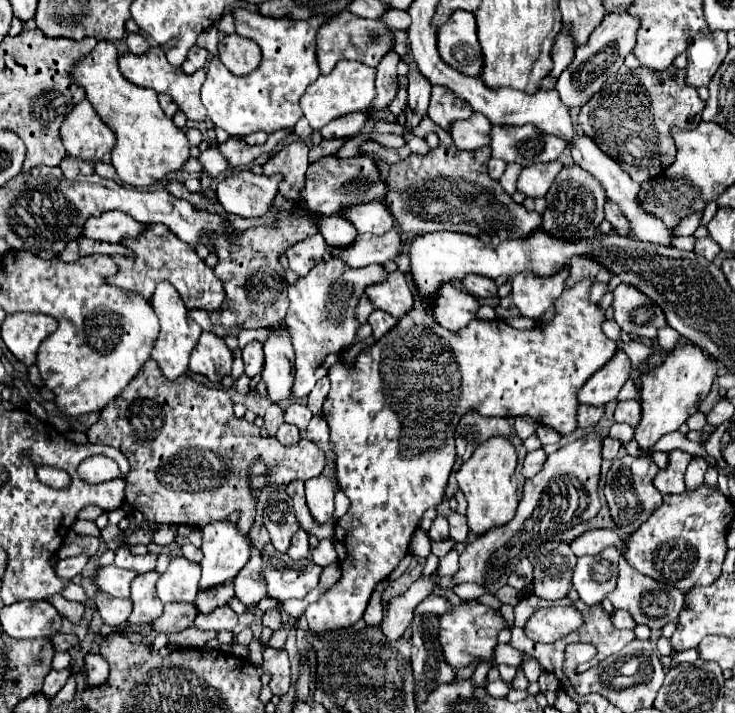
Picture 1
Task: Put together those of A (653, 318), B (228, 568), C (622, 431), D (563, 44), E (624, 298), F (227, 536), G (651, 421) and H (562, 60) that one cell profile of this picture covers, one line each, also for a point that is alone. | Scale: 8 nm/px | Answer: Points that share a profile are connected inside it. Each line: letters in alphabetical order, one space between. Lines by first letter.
A E
B F
C
D H
G

